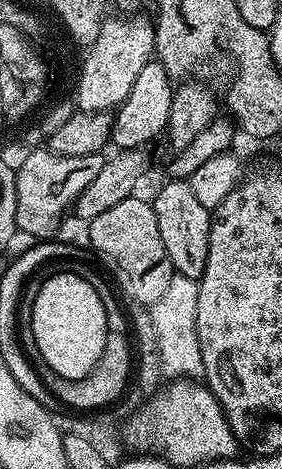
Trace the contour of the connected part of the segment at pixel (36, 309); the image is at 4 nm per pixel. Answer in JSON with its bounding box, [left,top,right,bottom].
[29,271,109,379]

